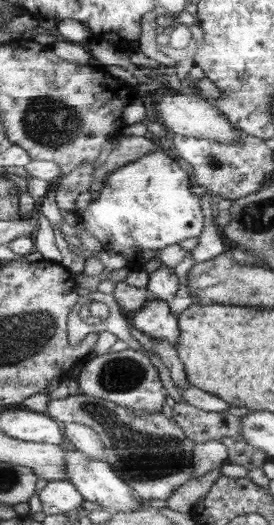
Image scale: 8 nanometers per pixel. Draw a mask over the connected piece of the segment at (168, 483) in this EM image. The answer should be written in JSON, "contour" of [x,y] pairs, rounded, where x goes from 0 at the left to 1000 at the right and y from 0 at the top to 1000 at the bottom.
{"contour":[[[310,750],[182,760],[168,787],[223,808],[288,804],[339,815],[383,848],[391,880],[474,918],[478,931],[529,960],[551,952],[617,950],[642,931],[690,920],[708,901],[715,842],[693,836],[653,804],[591,785],[504,789],[387,760]]]}

